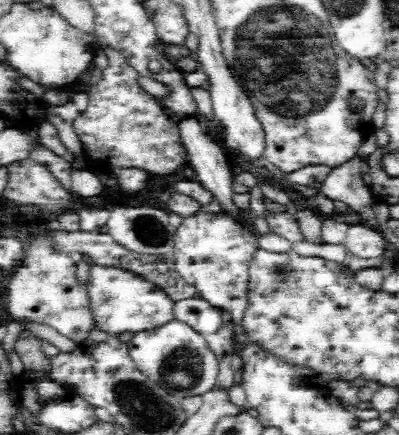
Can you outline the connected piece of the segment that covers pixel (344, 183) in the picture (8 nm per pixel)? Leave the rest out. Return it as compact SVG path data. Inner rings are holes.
M357 155L355 159L347 161L345 165L333 169L327 179L321 183L321 195L331 199L333 203L345 203L349 205L353 211L357 211L361 215L361 221L367 227L377 229L377 233L383 235L383 229L377 225L377 217L371 209L373 201L373 193L371 187L363 181L363 159Z

